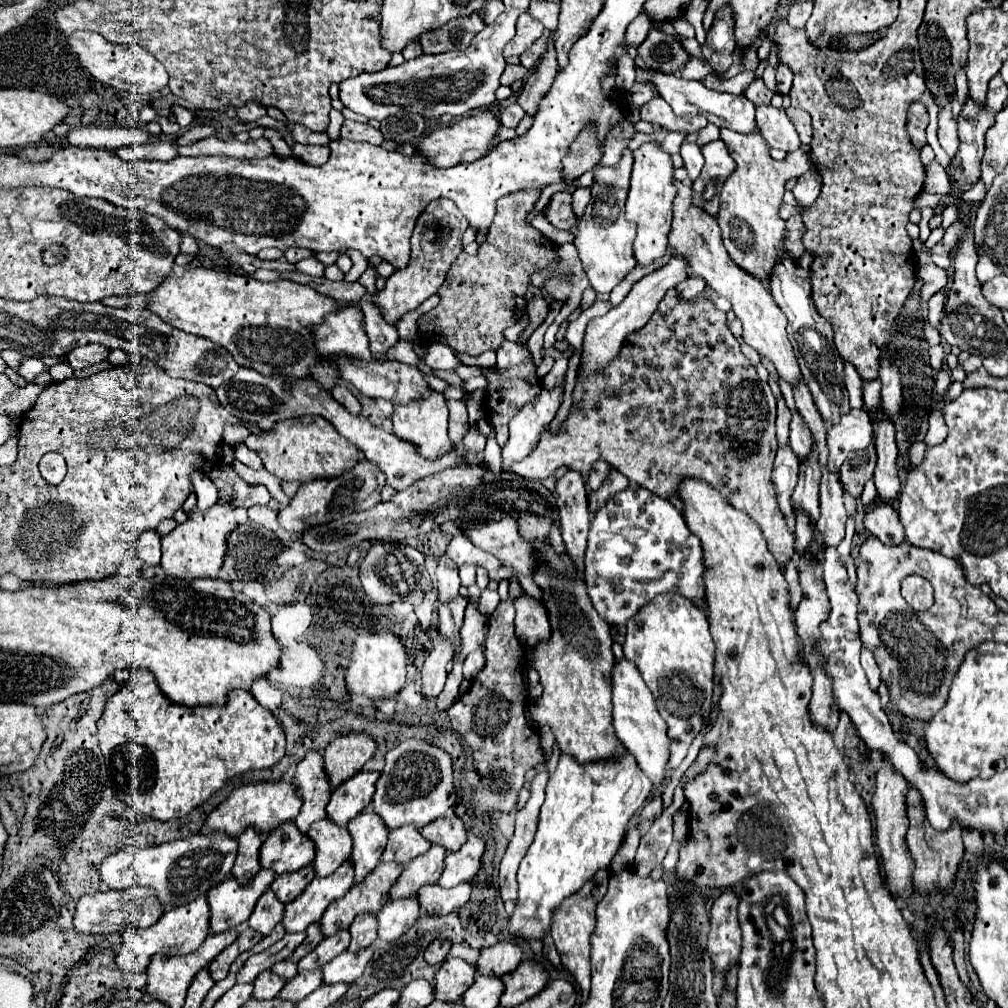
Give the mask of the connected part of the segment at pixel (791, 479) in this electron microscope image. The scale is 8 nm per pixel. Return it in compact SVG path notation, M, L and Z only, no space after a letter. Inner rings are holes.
M779 447L773 467L773 483L777 489L777 501L781 507L781 513L787 519L789 529L793 527L793 507L791 507L791 493L797 487L799 477L799 459L791 451L791 447Z

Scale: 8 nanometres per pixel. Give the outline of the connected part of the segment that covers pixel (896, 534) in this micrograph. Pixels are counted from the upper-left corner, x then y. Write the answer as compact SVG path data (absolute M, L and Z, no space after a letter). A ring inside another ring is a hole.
M877 503L865 515L865 527L885 545L897 545L905 541L905 529L901 527L897 511L889 503Z

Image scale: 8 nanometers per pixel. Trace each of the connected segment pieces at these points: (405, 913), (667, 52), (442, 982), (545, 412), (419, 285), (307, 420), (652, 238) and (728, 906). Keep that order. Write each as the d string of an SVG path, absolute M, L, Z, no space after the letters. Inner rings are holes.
M415 897L409 899L397 899L389 901L379 913L377 913L377 923L379 923L379 939L391 943L393 939L399 939L413 927L413 923L419 919L419 903Z
M653 27L649 31L649 37L639 45L639 55L635 61L651 71L665 71L671 75L689 61L689 53L683 49L677 37ZM675 47L679 47L679 57L675 57Z
M445 959L435 973L435 999L437 1001L459 1001L461 995L473 985L475 967L465 959Z
M563 389L541 391L535 401L527 403L509 421L509 441L503 447L503 469L525 459L533 447L537 447L537 439L541 439L563 401L561 395Z
M437 199L437 201L429 203L429 207L419 215L419 219L415 223L413 237L411 237L409 265L405 269L395 271L387 279L385 289L375 293L371 299L371 303L381 311L381 317L389 325L397 325L397 321L405 313L415 311L425 299L429 299L431 295L437 293L437 289L445 281L445 275L451 269L453 261L463 251L461 237L467 227L469 227L467 219L461 215L461 211L455 207L455 203L449 199Z
M293 417L277 423L265 435L249 435L245 445L259 453L263 465L269 473L279 477L281 481L299 481L309 483L317 479L341 477L351 471L359 463L359 451L353 443L349 443L337 429L321 417Z
M657 141L645 143L635 151L635 165L631 175L631 187L627 195L627 219L637 223L637 237L633 243L633 253L639 265L647 267L655 259L667 253L669 229L671 229L671 203L677 195L673 187L673 163L667 153L661 151Z
M723 891L711 907L711 931L707 953L717 971L725 971L741 955L741 927L737 919L739 897L733 891Z

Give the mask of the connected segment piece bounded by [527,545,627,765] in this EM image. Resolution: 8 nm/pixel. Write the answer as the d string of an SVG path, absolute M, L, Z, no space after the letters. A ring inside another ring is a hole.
M541 545L541 563L533 581L545 593L545 607L551 619L551 639L535 645L533 667L539 671L543 695L539 703L529 703L527 719L539 727L549 725L555 733L559 749L577 763L621 759L627 755L625 745L613 731L613 701L611 701L611 675L615 655L611 651L613 639L609 625L593 609L585 583L577 575L577 567L565 555L559 557L551 545Z

